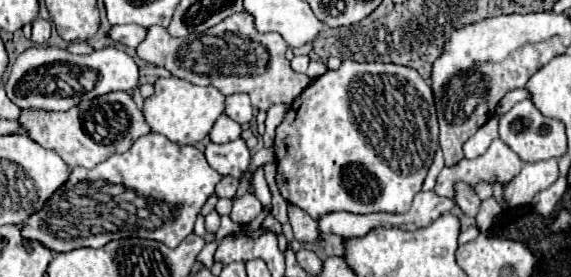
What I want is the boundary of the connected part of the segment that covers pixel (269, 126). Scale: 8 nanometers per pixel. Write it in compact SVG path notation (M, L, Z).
M285 104L273 105L267 110L265 124L265 133L263 134L263 142L266 148L272 147L274 143L275 129L282 122L289 106Z

